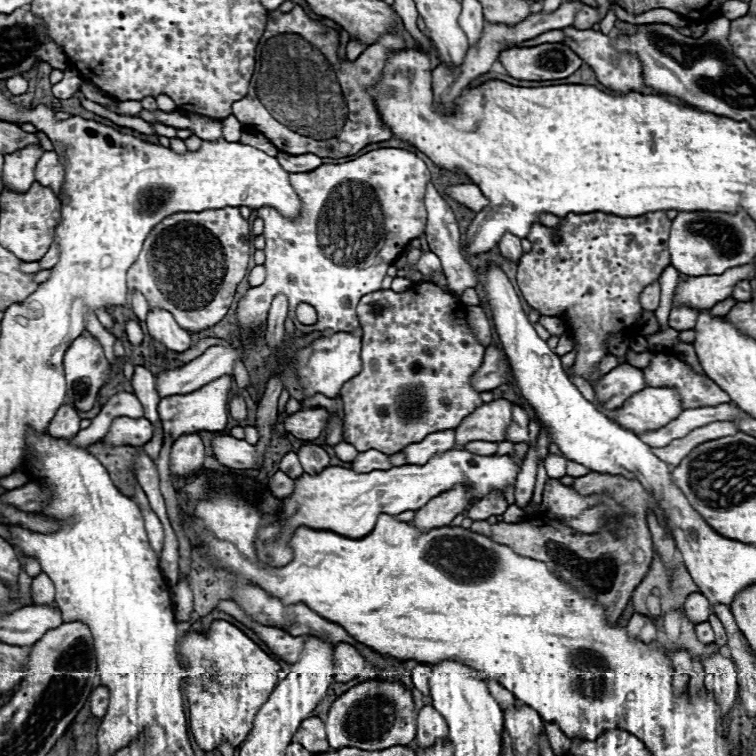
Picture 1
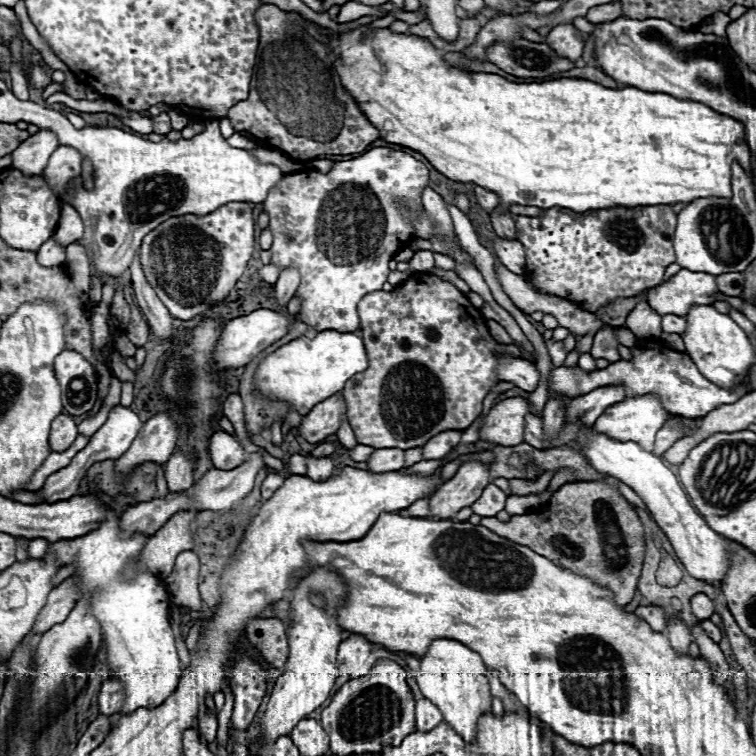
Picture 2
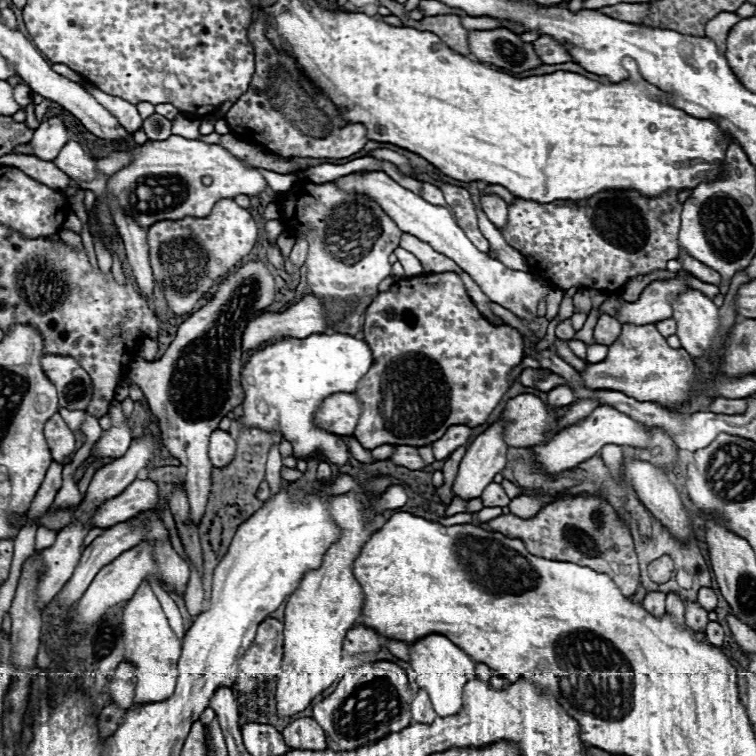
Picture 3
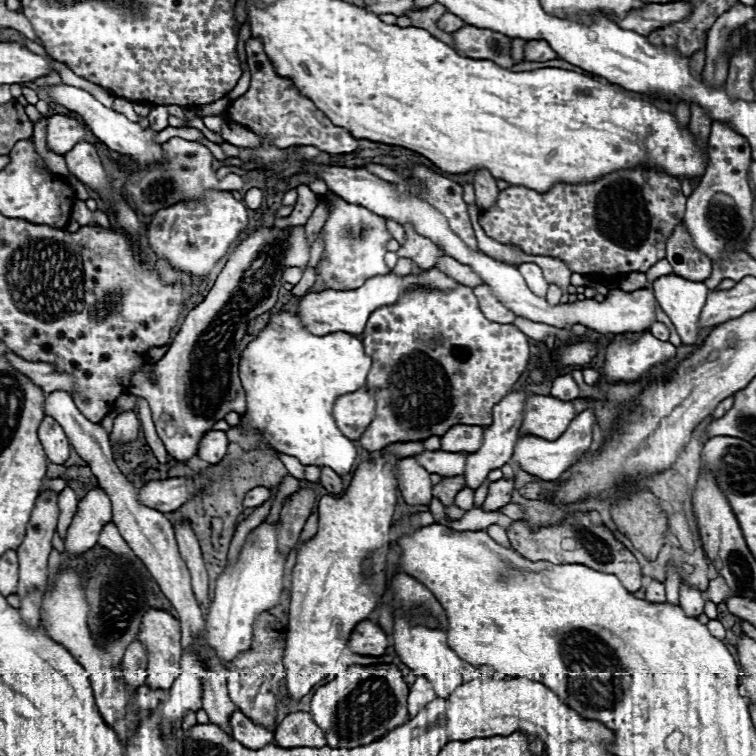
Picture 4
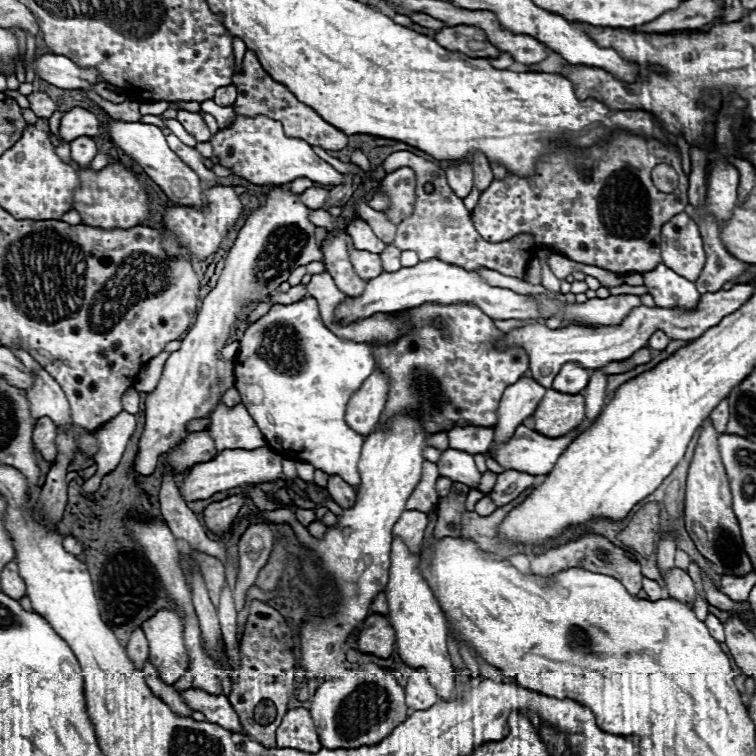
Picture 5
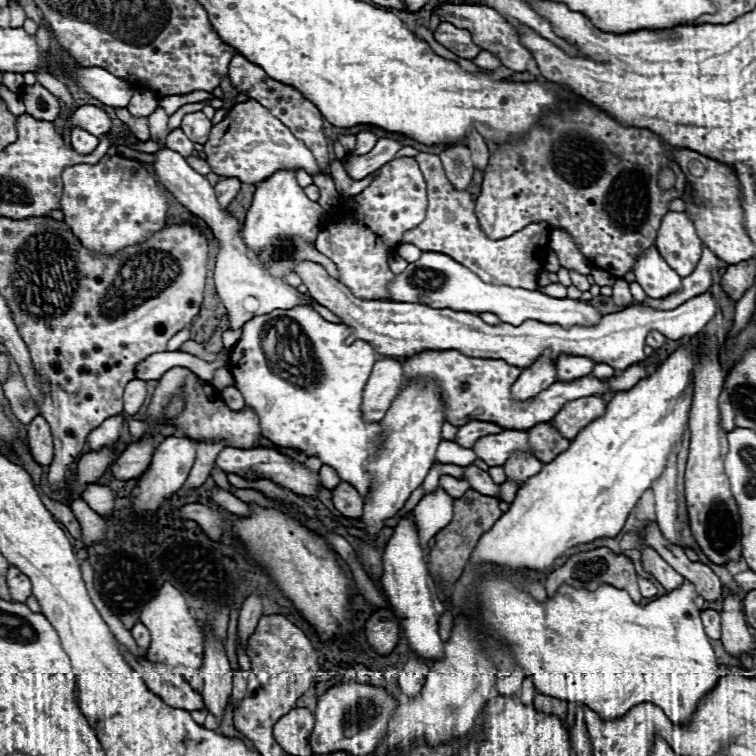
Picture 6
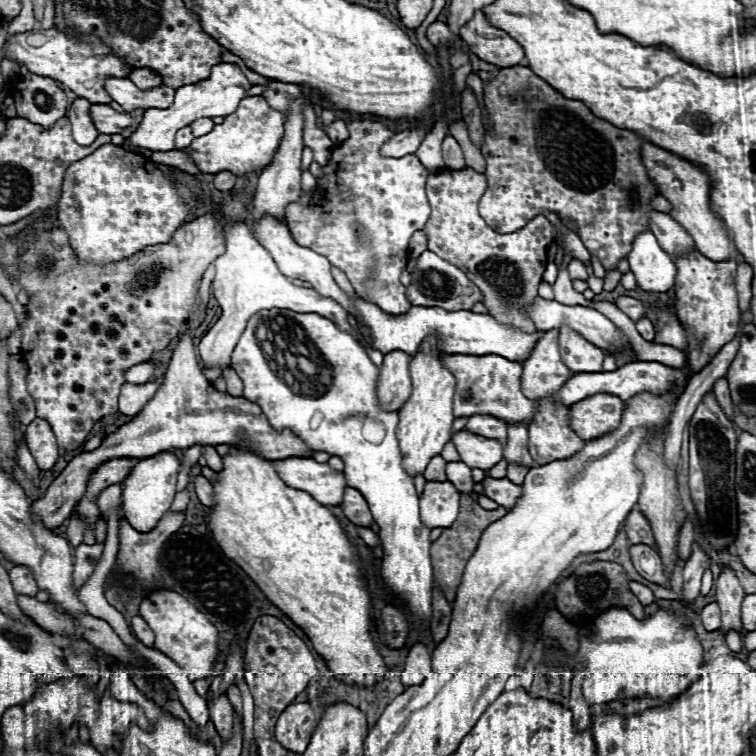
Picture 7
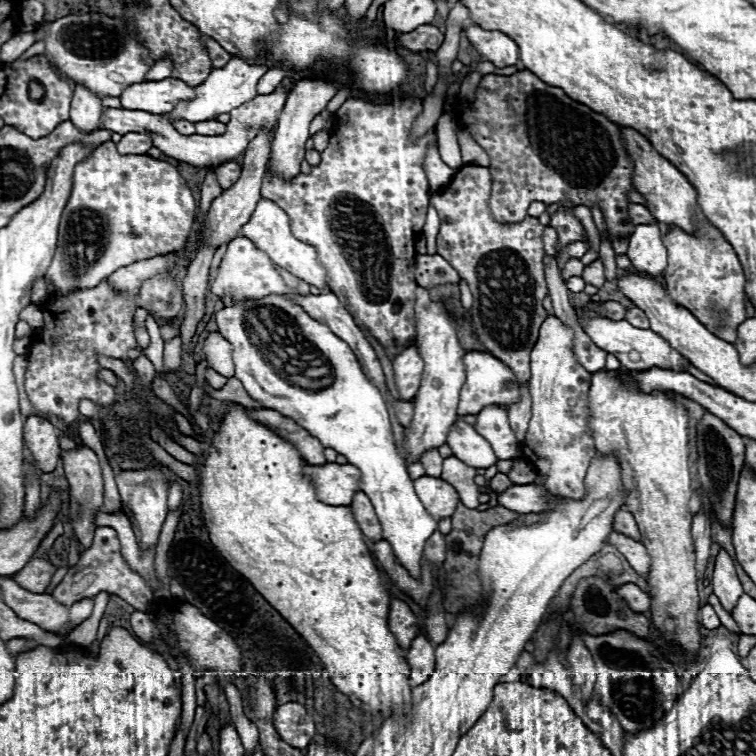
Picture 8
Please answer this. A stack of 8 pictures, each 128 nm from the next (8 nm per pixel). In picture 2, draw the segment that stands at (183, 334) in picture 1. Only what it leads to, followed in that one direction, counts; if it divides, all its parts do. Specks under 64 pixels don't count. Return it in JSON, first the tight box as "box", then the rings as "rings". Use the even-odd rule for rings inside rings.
{"box":[130,254,172,338],"rings":[[[138,254],[134,256],[132,264],[130,264],[130,274],[132,274],[132,288],[134,288],[134,294],[136,294],[136,302],[144,314],[144,318],[148,320],[148,326],[152,328],[152,332],[158,336],[158,338],[172,338],[172,316],[170,312],[166,310],[166,306],[160,302],[160,298],[154,294],[152,286],[148,284],[144,272],[142,272],[142,266],[140,266],[140,260],[138,260]]]}

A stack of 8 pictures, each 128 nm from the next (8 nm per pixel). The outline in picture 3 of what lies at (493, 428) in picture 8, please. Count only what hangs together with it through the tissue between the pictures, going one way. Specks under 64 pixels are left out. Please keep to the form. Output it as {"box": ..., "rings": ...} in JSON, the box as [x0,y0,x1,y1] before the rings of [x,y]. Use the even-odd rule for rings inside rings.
{"box":[432,426,472,460],"rings":[[[450,426],[450,430],[446,430],[446,434],[432,444],[436,460],[446,460],[458,446],[468,444],[470,436],[472,436],[470,426]]]}

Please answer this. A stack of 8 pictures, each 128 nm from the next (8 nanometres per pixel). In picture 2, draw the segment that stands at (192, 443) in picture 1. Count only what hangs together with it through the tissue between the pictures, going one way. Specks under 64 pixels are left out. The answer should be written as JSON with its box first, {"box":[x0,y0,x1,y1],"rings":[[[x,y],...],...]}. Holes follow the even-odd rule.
{"box":[164,452,194,492],"rings":[[[176,452],[170,456],[166,462],[164,474],[168,480],[168,490],[170,492],[182,492],[192,486],[192,472],[194,472],[194,458],[188,456],[186,452]]]}

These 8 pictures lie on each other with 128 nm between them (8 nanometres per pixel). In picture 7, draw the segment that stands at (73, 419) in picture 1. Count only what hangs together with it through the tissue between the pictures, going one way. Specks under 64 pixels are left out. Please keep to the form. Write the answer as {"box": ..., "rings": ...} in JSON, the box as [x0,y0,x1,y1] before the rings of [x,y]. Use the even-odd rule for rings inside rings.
{"box":[24,418,60,470],"rings":[[[36,418],[26,426],[24,434],[26,434],[26,444],[28,444],[38,468],[50,470],[60,456],[56,436],[54,436],[50,424],[42,418]]]}

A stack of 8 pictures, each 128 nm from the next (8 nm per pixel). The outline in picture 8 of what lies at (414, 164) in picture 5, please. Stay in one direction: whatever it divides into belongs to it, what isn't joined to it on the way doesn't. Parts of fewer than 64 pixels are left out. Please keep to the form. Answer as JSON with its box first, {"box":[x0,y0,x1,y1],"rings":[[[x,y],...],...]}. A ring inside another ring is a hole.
{"box":[432,164,548,384],"rings":[[[468,164],[462,166],[458,170],[458,176],[454,176],[452,182],[432,198],[432,206],[438,210],[440,216],[440,232],[436,238],[436,248],[438,254],[452,264],[452,268],[468,282],[472,290],[474,304],[470,308],[470,318],[478,334],[478,340],[486,346],[486,350],[494,358],[504,362],[514,372],[520,384],[524,384],[530,378],[530,352],[538,340],[540,324],[548,316],[548,312],[542,308],[542,300],[548,292],[544,280],[544,264],[542,264],[544,224],[540,224],[540,220],[534,216],[526,216],[522,222],[516,224],[496,222],[490,212],[490,188],[492,188],[490,168]]]}

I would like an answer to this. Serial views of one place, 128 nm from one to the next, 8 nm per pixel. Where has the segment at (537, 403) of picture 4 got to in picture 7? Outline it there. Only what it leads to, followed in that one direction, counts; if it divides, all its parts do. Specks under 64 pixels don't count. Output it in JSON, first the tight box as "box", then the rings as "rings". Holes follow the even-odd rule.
{"box":[570,392,626,440],"rings":[[[608,392],[592,394],[572,404],[570,426],[584,440],[600,438],[618,428],[624,410],[626,402],[622,402],[618,396]]]}

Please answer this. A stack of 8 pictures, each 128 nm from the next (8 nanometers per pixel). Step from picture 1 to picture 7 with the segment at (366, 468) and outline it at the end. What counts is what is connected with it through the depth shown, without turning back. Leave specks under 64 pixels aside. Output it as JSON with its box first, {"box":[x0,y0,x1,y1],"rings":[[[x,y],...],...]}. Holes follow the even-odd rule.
{"box":[482,478,522,508],"rings":[[[486,478],[482,486],[484,494],[504,508],[514,508],[518,498],[522,498],[522,486],[512,484],[508,478]]]}

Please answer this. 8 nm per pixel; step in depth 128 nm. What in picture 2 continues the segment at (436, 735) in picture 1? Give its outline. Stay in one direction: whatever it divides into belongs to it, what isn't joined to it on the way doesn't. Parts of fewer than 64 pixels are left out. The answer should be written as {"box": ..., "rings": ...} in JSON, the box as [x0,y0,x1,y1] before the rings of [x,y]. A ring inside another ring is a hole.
{"box":[416,700,442,730],"rings":[[[416,700],[416,730],[432,730],[440,722],[442,714],[430,700]]]}

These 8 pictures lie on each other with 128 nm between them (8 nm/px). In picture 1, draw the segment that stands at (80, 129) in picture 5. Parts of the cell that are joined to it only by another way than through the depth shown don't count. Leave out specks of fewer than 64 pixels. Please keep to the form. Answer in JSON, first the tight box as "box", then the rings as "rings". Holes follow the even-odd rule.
{"box":[2,146,46,192],"rings":[[[26,146],[26,148],[16,150],[14,154],[6,154],[4,156],[4,176],[2,176],[4,184],[10,190],[26,192],[36,180],[34,170],[44,152],[46,150],[42,146]]]}

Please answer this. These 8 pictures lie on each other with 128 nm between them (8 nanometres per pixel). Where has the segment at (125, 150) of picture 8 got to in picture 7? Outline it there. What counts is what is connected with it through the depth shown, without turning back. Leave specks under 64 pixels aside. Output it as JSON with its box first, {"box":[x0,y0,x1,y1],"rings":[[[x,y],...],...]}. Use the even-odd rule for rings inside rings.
{"box":[122,62,252,152],"rings":[[[220,62],[220,64],[216,64],[212,68],[210,78],[206,78],[202,82],[196,82],[196,84],[180,86],[176,90],[176,98],[174,98],[174,104],[170,108],[164,108],[164,110],[150,108],[150,110],[146,110],[142,122],[132,132],[132,136],[126,138],[122,148],[128,150],[128,152],[134,152],[138,148],[162,150],[162,152],[174,150],[174,134],[176,134],[176,130],[180,130],[182,126],[190,126],[196,118],[216,118],[216,116],[232,114],[238,108],[238,102],[246,96],[246,92],[250,88],[252,88],[252,84],[248,82],[246,74],[236,64]]]}

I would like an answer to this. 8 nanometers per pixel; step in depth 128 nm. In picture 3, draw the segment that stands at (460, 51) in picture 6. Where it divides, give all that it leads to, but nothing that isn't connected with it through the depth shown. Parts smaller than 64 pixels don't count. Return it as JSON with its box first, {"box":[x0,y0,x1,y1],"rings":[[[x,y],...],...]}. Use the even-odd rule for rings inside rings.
{"box":[468,28,542,72],"rings":[[[506,28],[470,30],[468,46],[470,54],[480,62],[488,62],[510,72],[524,72],[542,64],[534,54],[532,44],[524,44],[518,34]]]}

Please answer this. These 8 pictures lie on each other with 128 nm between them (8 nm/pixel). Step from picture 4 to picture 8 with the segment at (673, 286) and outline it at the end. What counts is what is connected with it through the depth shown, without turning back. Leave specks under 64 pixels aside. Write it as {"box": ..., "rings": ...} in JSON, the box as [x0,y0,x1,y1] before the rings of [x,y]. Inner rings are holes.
{"box":[628,222,666,278],"rings":[[[658,222],[638,224],[630,234],[628,258],[636,272],[650,274],[652,278],[664,276],[666,270],[666,248],[658,230]]]}

